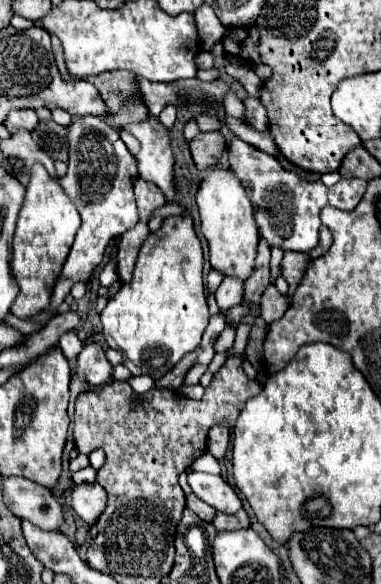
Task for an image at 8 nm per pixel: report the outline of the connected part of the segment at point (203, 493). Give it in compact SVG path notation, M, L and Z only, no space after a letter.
M190 471L188 473L188 485L202 501L212 505L216 511L236 513L242 507L236 491L220 475Z

